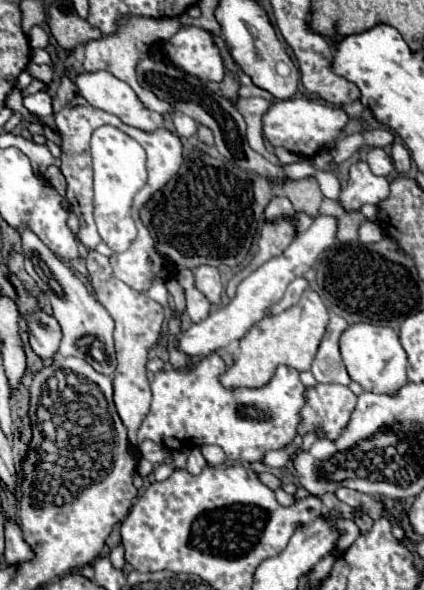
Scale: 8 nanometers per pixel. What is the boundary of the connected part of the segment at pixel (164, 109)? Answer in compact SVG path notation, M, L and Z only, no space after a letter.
M129 17L127 21L121 21L119 23L119 29L115 35L111 37L101 37L97 41L89 41L85 45L85 61L83 61L83 67L85 71L93 73L93 71L109 71L113 73L115 77L123 79L125 83L129 83L133 90L137 93L141 102L148 109L153 109L157 113L169 113L173 109L171 103L167 101L161 101L153 92L143 88L139 81L137 81L137 73L135 73L135 67L137 67L137 61L147 55L147 49L153 45L153 43L161 43L161 41L167 41L171 35L175 35L177 31L181 29L181 23L179 19L143 19L143 17Z

